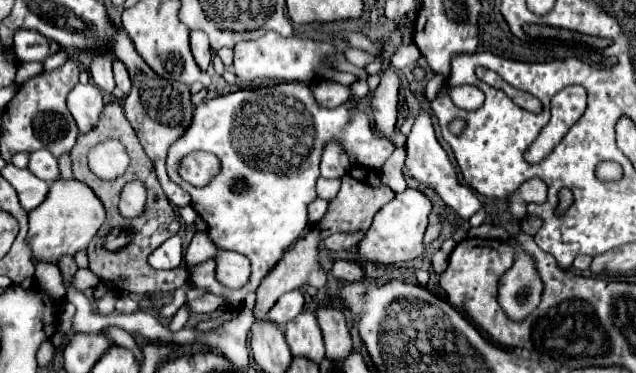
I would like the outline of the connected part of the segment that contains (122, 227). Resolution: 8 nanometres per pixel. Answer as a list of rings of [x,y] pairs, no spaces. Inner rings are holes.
[[[116,102],[106,104],[98,126],[88,134],[78,136],[78,140],[76,140],[74,148],[72,148],[72,172],[74,172],[74,178],[84,182],[84,184],[88,184],[94,190],[94,194],[102,200],[102,204],[106,206],[106,222],[100,228],[100,232],[94,236],[90,246],[88,246],[89,269],[103,282],[122,278],[117,284],[117,288],[119,291],[128,293],[140,295],[173,294],[176,288],[180,288],[184,284],[184,280],[186,280],[186,270],[155,270],[148,264],[148,254],[152,250],[156,250],[168,236],[178,234],[180,222],[178,222],[178,216],[176,216],[174,208],[170,206],[166,194],[160,188],[160,182],[156,178],[152,160],[142,150],[142,146],[140,146],[140,142],[138,142],[138,138],[134,134],[134,128],[126,120],[120,104],[116,104]],[[110,138],[118,138],[124,144],[124,148],[126,148],[126,152],[130,156],[130,166],[128,166],[124,176],[118,176],[114,180],[100,180],[96,174],[90,172],[86,156],[88,156],[92,146],[96,146],[96,144],[100,144],[104,140],[110,140]],[[132,180],[140,180],[144,184],[146,192],[148,192],[148,212],[138,216],[136,220],[134,218],[132,220],[122,218],[120,210],[118,210],[120,192],[122,192],[124,184],[132,182]]]

